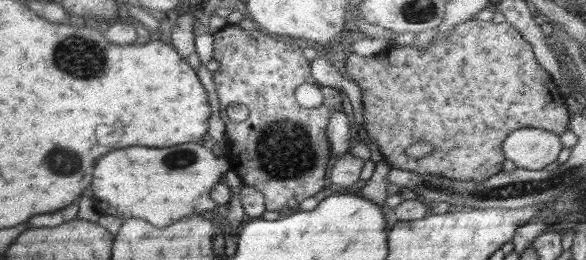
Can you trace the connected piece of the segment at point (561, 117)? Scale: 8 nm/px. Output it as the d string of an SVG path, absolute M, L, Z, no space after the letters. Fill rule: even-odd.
M469 20L455 26L455 29L446 37L438 34L429 43L425 50L419 50L412 44L409 46L389 46L385 51L371 57L363 57L355 52L340 56L340 66L345 66L344 72L361 88L363 104L363 121L365 131L371 141L375 142L383 153L383 160L393 168L403 168L417 174L430 174L447 177L461 182L483 182L489 177L502 171L504 156L502 144L511 132L522 128L538 128L561 136L569 127L569 113L563 98L563 90L555 85L546 69L536 60L532 45L507 20L503 23L491 21ZM415 142L427 142L435 148L429 155L415 159L407 155L407 148Z

